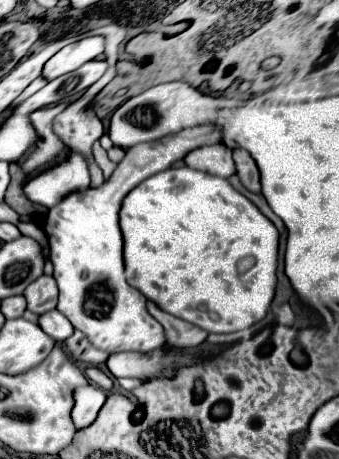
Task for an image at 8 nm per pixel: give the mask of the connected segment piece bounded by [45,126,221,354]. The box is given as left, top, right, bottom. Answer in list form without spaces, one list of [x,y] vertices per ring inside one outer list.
[[[195,126],[155,142],[137,144],[125,152],[125,158],[103,186],[73,192],[49,210],[45,234],[49,238],[51,262],[55,266],[53,276],[59,286],[57,310],[69,316],[69,322],[81,330],[95,348],[101,348],[107,354],[151,352],[165,344],[161,324],[147,312],[147,298],[125,280],[119,208],[123,198],[145,178],[167,170],[191,150],[217,142],[221,142],[221,130],[217,126]]]

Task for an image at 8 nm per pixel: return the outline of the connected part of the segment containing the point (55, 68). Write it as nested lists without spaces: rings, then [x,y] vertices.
[[[89,36],[79,42],[73,42],[69,46],[65,46],[63,50],[59,50],[53,58],[47,60],[47,64],[43,68],[43,78],[55,80],[57,76],[73,72],[79,66],[83,66],[85,62],[101,56],[103,50],[105,50],[103,36]]]

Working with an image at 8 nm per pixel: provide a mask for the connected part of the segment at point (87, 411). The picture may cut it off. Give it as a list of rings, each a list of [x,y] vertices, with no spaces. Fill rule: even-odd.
[[[85,384],[81,388],[75,388],[73,398],[75,406],[71,412],[71,420],[77,428],[85,428],[97,418],[97,412],[105,402],[105,392],[97,384]]]

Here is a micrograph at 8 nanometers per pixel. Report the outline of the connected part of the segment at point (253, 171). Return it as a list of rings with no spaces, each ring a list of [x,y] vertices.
[[[233,158],[235,166],[237,166],[237,176],[241,180],[241,184],[249,190],[249,192],[259,192],[261,184],[259,184],[259,170],[253,158]]]

